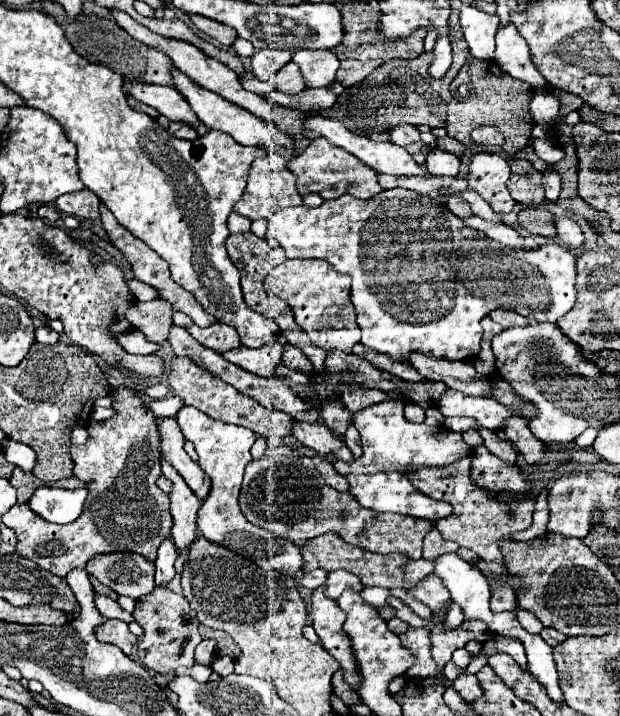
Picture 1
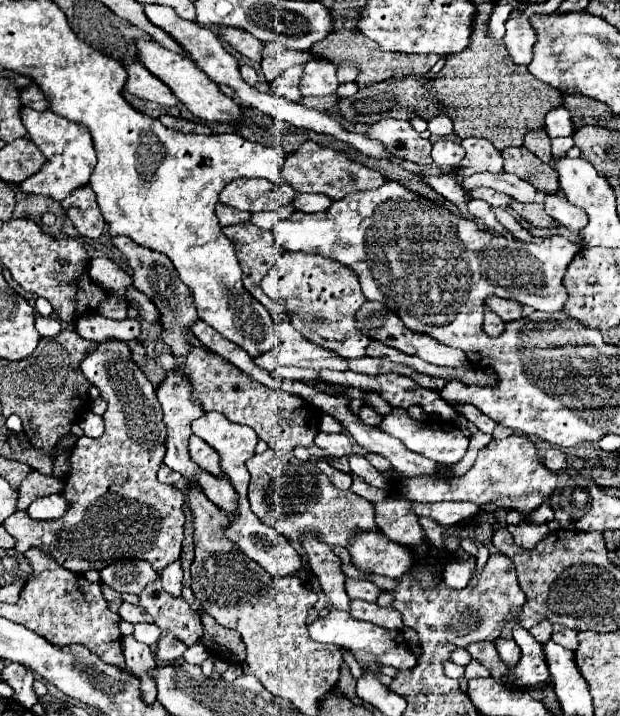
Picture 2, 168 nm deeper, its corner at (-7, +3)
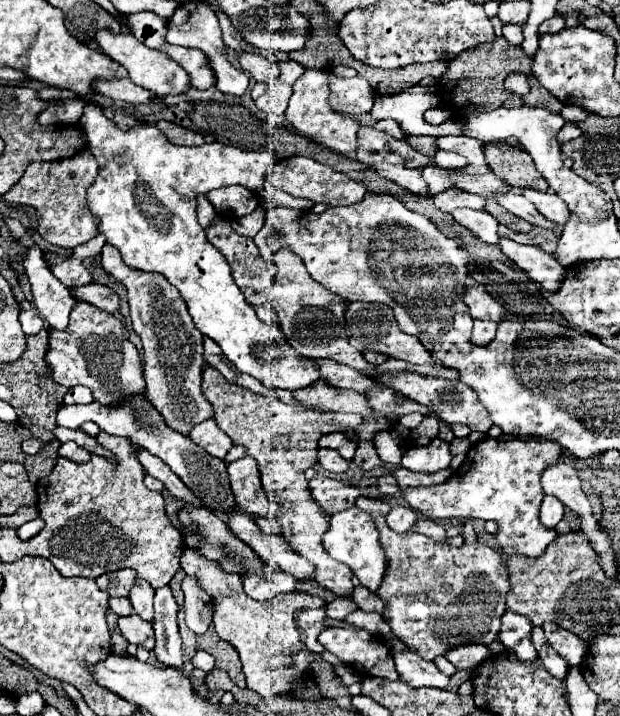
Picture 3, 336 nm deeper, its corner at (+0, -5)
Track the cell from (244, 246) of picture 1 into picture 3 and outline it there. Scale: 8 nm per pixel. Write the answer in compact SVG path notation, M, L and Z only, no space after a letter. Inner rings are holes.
M215 216L213 218L213 224L207 226L205 230L207 234L207 240L225 256L229 268L231 268L231 274L235 278L235 284L241 288L241 292L245 294L245 300L255 306L255 304L265 304L267 302L267 290L271 288L271 284L275 282L275 266L273 264L267 264L261 256L259 256L259 250L255 246L255 242L251 238L243 238L239 236L231 226L229 222L225 222L221 216Z

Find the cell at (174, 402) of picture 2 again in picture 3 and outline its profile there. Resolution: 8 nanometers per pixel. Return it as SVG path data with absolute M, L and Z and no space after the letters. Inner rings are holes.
M111 244L103 246L101 262L103 268L127 288L133 330L143 344L147 398L155 404L155 408L159 408L161 416L167 420L167 424L171 424L171 428L189 434L195 424L213 416L213 408L201 392L201 372L205 366L203 334L195 328L177 288L167 284L163 276L131 272L131 268L123 264L119 250Z

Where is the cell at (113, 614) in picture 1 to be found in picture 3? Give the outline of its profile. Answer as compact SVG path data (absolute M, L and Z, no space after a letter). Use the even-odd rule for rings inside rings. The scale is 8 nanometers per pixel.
M131 614L127 618L119 618L119 628L121 628L121 634L127 638L129 644L143 646L149 652L155 648L153 624L147 620L141 620L137 614Z

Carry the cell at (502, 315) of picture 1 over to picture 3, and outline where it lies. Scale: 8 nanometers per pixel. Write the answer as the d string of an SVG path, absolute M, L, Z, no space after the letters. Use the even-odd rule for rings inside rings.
M469 286L463 292L463 302L469 308L469 314L477 320L493 320L493 322L501 322L503 318L503 306L493 300L483 288L479 286Z

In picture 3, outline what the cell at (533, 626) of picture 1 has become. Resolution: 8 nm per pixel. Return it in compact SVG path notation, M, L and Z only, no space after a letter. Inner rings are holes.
M535 626L535 630L533 630L533 644L537 648L537 654L539 654L539 660L543 662L543 666L555 678L565 678L569 672L569 664L549 646L549 642L547 642L547 638L539 626Z

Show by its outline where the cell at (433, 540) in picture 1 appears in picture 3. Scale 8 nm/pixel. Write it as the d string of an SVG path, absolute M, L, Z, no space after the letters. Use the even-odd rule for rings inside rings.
M393 506L391 512L387 514L387 526L393 528L395 532L411 530L415 520L417 520L417 512L411 510L409 506Z

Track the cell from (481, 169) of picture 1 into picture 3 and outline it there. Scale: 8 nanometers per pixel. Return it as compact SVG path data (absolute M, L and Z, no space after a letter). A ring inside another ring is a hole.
M443 190L433 196L433 202L443 212L453 212L455 208L483 210L483 206L485 206L485 198L469 194L469 192L461 192L461 190Z

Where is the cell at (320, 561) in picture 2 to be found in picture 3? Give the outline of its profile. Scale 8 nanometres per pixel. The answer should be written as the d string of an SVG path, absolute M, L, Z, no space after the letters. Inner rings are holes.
M211 366L203 370L203 394L207 394L207 400L215 410L213 418L217 426L233 440L235 446L245 446L247 456L257 460L263 490L267 492L269 500L279 504L275 520L285 540L295 548L295 552L315 564L315 580L323 588L331 590L337 596L349 596L353 592L353 572L343 562L333 560L323 548L323 532L327 530L329 514L323 512L319 504L315 504L309 490L309 482L305 478L305 470L319 460L319 438L331 432L341 432L345 428L355 428L355 424L361 424L359 416L337 412L319 414L313 410L283 404L275 396L253 394L243 386L223 380L223 376Z

